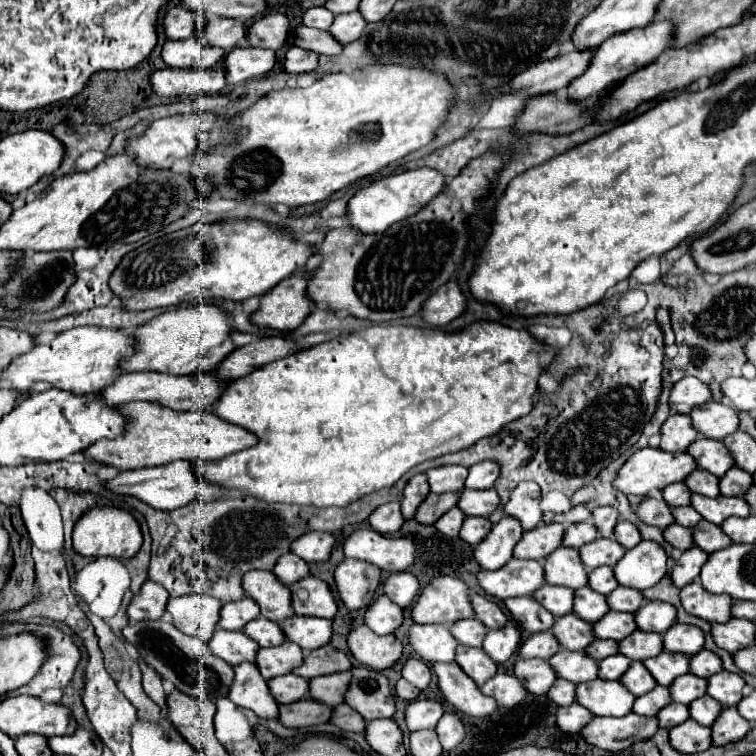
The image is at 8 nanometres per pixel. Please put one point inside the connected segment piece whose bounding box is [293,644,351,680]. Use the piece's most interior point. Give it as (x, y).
(326, 660)

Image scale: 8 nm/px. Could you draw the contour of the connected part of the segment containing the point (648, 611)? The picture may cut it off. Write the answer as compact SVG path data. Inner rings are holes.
M647 602L639 612L635 612L635 624L643 632L663 634L667 628L675 624L675 608L667 602Z

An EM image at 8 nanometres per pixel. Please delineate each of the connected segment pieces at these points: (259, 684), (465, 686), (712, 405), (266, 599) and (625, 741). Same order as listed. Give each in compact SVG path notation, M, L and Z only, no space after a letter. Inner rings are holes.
M243 662L233 668L235 678L229 690L229 700L239 708L253 710L259 718L275 718L279 704L271 698L267 682L253 662Z
M455 662L435 664L433 670L437 676L439 692L457 712L467 716L487 716L497 708L495 700L483 696L479 686L469 676L463 676L463 670Z
M705 402L693 408L689 416L699 434L715 440L723 440L739 428L737 412L721 402Z
M265 570L245 572L241 586L245 594L259 604L263 618L281 624L285 618L293 616L291 590L283 586L273 572L265 572Z
M629 712L621 718L593 718L579 732L583 740L607 752L627 750L633 742L647 740L657 732L657 718L637 716Z

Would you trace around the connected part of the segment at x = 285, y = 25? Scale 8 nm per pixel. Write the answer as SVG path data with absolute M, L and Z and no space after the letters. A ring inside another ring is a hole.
M267 14L247 26L249 46L279 50L289 38L289 20L285 14Z

